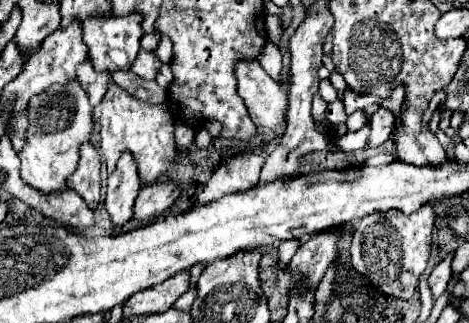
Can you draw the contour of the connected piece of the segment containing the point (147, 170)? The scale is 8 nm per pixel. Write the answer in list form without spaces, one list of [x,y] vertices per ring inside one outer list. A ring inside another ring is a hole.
[[[110,81],[108,91],[100,103],[100,149],[106,159],[108,173],[114,171],[114,163],[122,155],[124,149],[132,151],[142,183],[154,183],[158,177],[164,177],[172,169],[172,161],[176,157],[174,143],[174,115],[168,111],[168,103],[150,105],[140,99],[134,99],[116,83]]]

